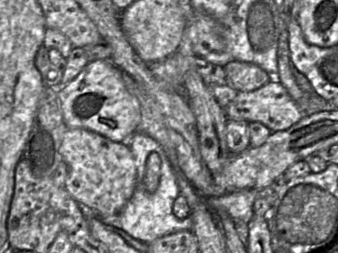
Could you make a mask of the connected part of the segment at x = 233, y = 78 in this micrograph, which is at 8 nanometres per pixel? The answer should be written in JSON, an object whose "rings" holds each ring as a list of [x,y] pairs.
{"rings":[[[233,60],[223,68],[231,86],[244,92],[257,90],[275,78],[258,65],[248,62]]]}

